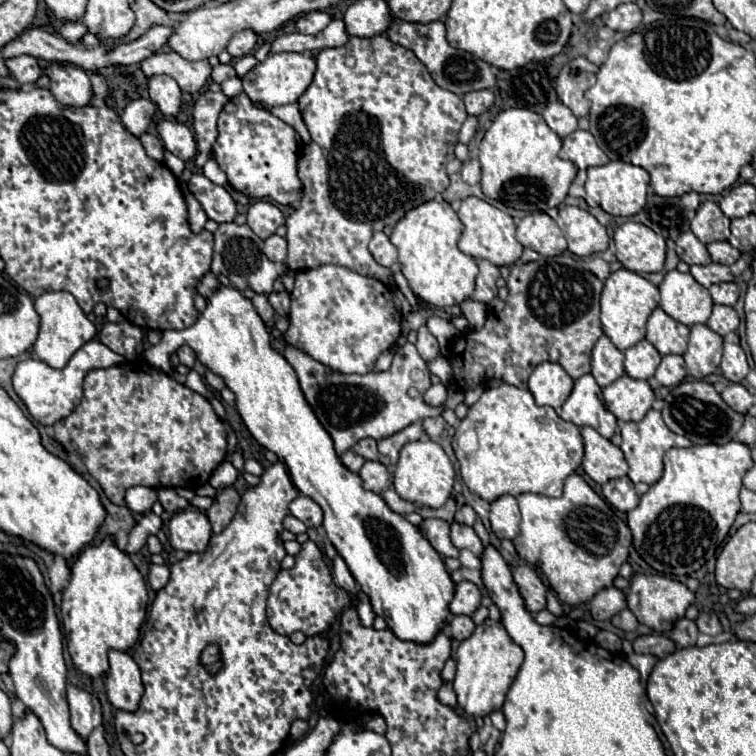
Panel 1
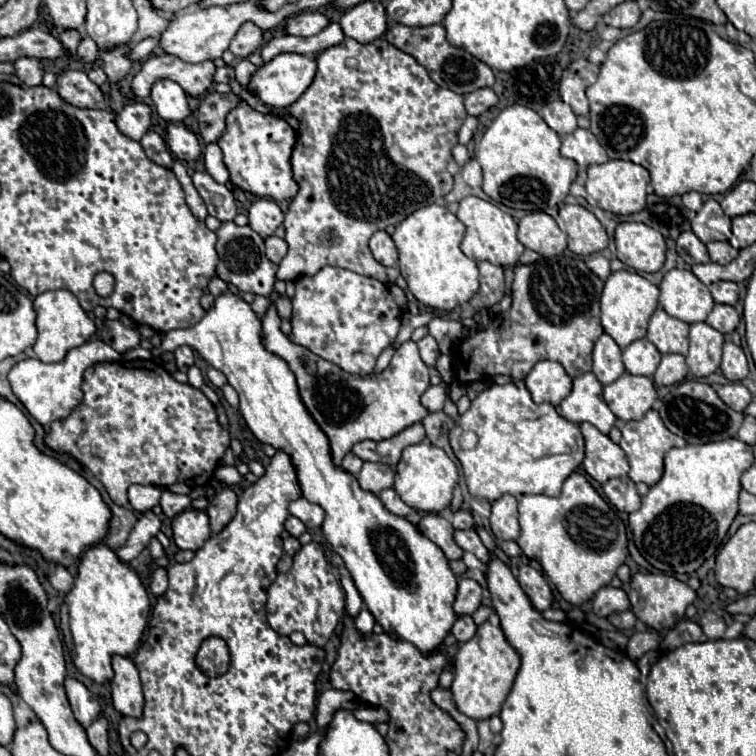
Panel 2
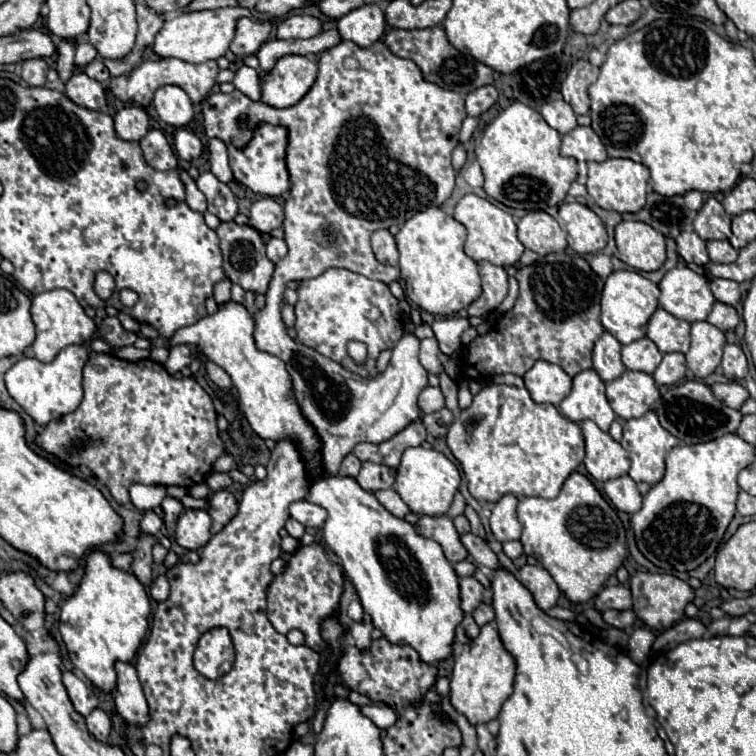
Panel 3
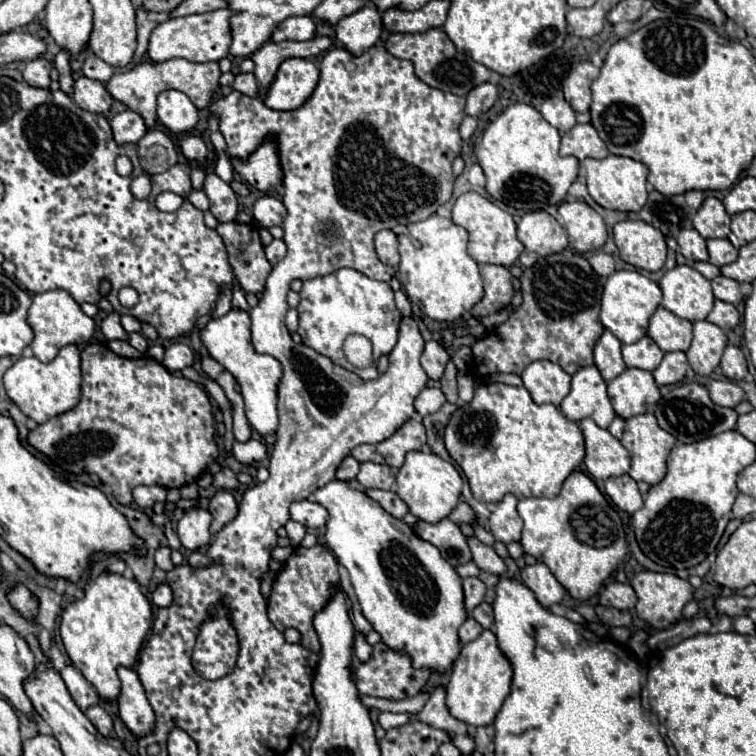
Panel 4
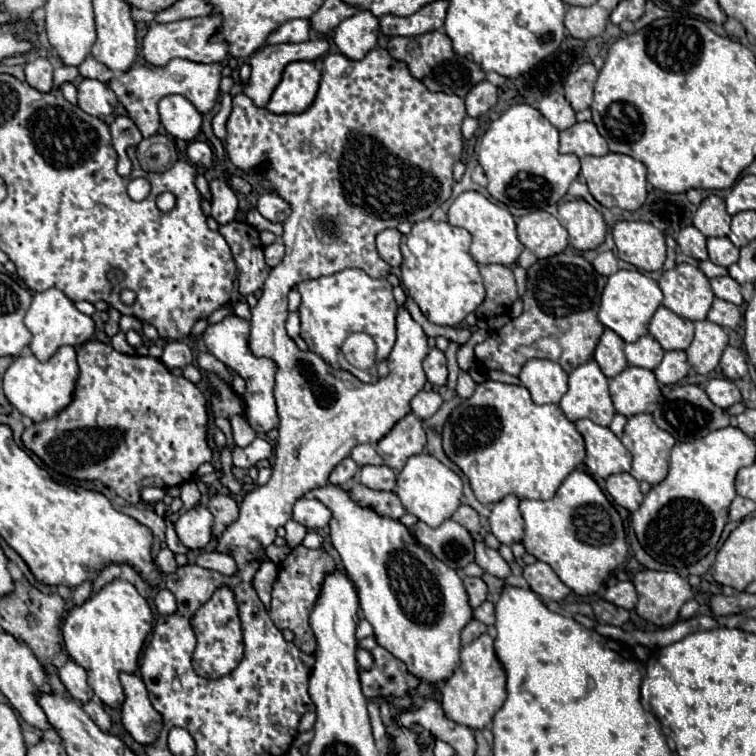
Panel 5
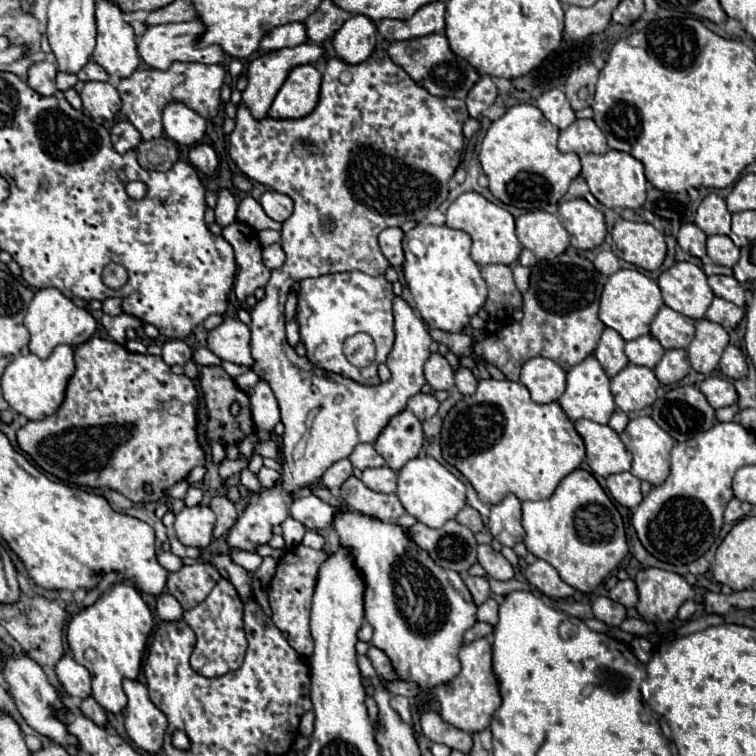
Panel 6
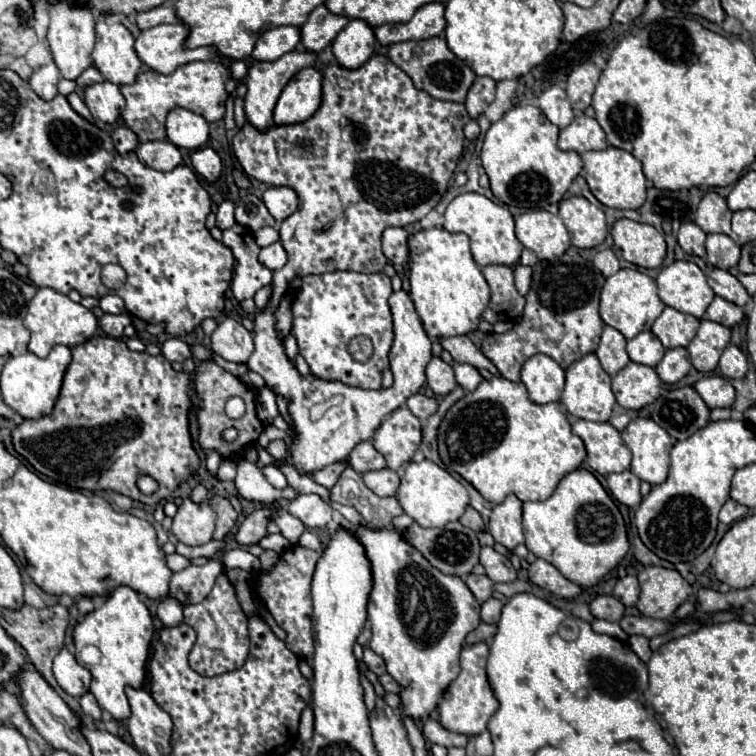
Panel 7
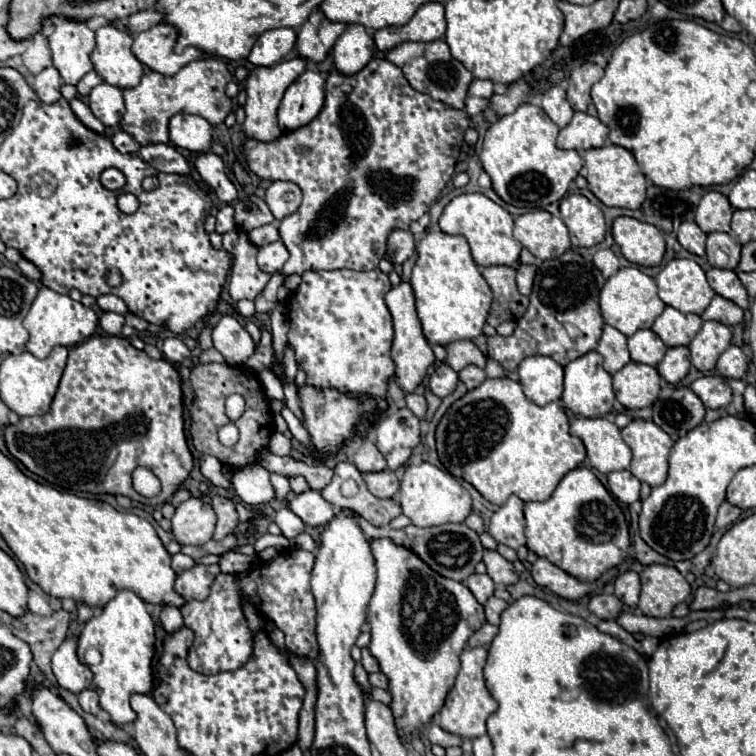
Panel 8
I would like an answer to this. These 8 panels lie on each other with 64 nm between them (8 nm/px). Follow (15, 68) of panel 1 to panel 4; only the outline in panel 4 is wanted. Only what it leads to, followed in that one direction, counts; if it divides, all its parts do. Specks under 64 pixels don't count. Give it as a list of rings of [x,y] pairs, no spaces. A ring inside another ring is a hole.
[[[38,56],[30,62],[26,62],[26,68],[24,68],[24,80],[30,84],[30,86],[36,86],[36,88],[50,88],[50,70],[52,70],[52,64]]]

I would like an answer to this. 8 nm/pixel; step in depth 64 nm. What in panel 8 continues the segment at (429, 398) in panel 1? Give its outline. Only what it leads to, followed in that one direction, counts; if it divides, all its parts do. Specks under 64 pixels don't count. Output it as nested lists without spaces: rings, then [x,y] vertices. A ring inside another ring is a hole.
[[[408,394],[408,396],[406,396],[406,404],[408,404],[408,408],[410,408],[420,420],[424,420],[424,414],[426,414],[426,398],[424,398],[424,396]]]

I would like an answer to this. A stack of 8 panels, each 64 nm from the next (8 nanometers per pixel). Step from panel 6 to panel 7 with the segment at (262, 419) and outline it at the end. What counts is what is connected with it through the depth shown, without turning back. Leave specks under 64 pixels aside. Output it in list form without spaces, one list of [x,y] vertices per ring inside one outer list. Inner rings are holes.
[[[260,388],[258,392],[258,416],[264,424],[272,424],[272,420],[278,416],[276,398],[270,388]]]

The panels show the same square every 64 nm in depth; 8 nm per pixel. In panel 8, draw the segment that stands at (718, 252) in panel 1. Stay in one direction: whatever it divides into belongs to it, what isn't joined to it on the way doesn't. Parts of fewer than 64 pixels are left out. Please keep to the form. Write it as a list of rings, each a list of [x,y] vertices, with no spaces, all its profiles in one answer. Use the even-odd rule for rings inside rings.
[[[712,232],[706,239],[706,259],[713,267],[734,270],[740,262],[740,244],[726,232]]]

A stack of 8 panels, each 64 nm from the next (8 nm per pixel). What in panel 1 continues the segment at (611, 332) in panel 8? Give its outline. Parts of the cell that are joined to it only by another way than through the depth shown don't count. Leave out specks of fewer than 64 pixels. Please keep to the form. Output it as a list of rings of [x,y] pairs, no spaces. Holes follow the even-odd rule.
[[[600,336],[592,350],[592,376],[604,388],[618,380],[624,374],[624,354],[608,340],[608,336]]]

